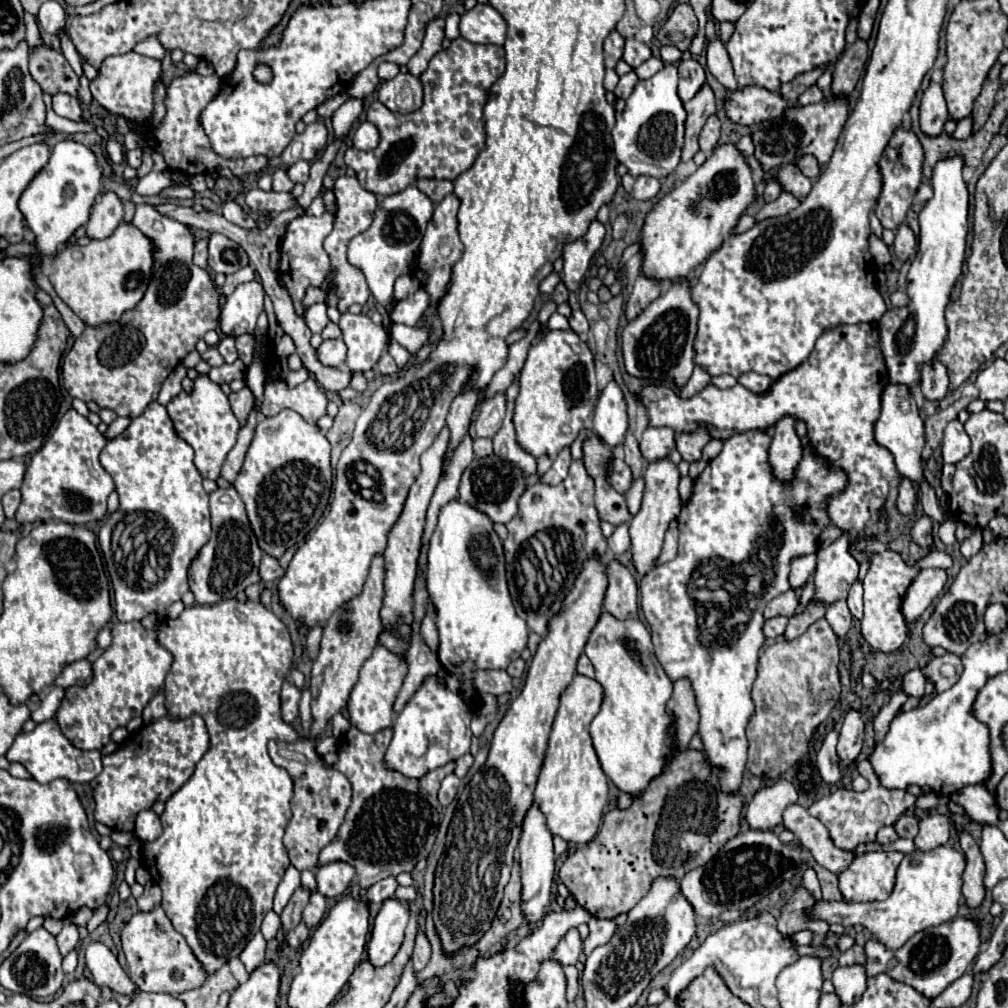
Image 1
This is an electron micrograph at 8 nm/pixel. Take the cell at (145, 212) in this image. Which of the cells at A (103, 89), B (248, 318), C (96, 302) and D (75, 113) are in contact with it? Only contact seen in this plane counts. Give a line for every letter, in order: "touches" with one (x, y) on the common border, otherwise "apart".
A: apart
B: touches (219, 317)
C: touches (147, 284)
D: apart

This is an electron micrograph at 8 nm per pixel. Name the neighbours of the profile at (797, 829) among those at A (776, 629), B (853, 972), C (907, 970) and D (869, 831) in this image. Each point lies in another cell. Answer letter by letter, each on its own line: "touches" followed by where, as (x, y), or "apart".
A: apart
B: apart
C: apart
D: touches (827, 832)

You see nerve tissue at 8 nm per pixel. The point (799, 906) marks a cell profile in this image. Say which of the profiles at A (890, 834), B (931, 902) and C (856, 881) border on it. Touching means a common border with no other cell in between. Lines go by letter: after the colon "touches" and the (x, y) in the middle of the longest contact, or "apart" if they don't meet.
A: apart
B: touches (817, 918)
C: apart

